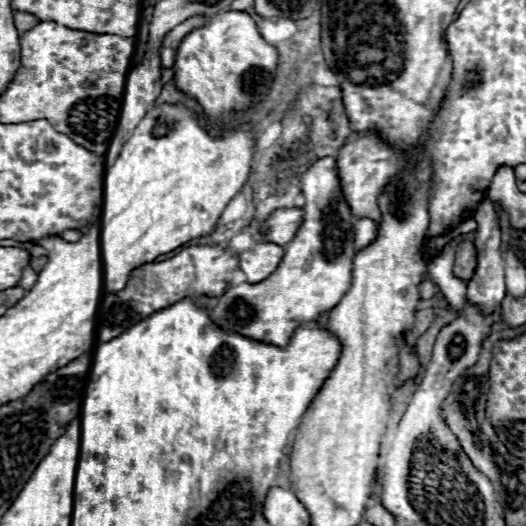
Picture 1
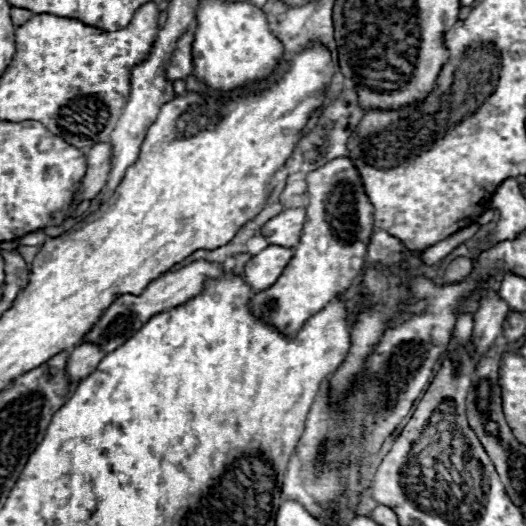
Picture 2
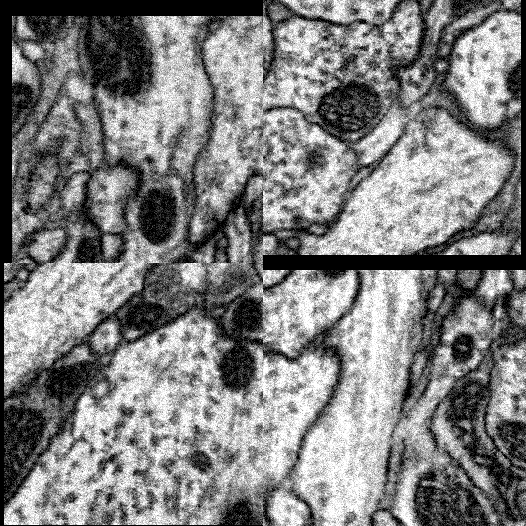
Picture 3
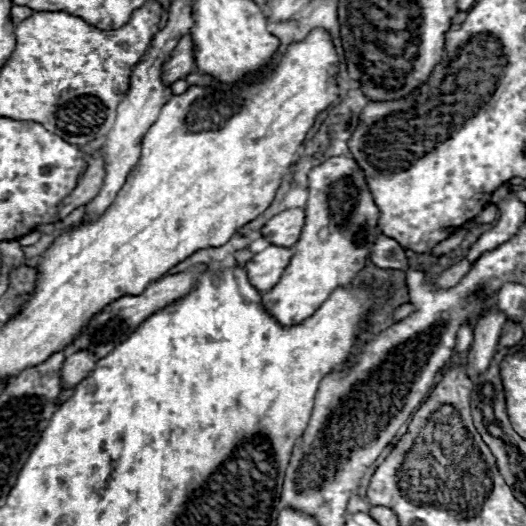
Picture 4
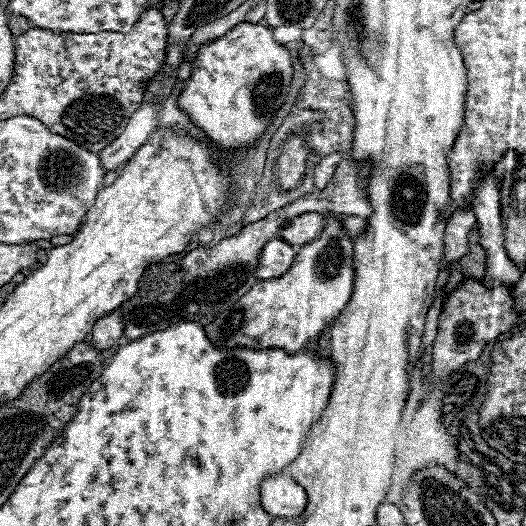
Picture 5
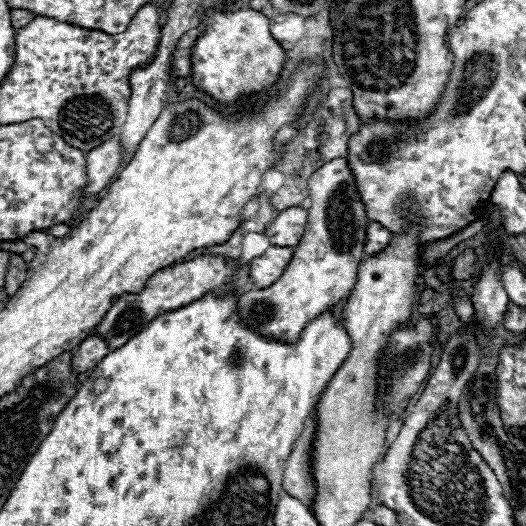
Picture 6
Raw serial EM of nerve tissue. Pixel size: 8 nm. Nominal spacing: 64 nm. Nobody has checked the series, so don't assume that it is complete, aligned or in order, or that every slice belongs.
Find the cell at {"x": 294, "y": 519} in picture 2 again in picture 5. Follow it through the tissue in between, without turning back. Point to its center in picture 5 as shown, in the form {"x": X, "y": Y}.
{"x": 282, "y": 497}

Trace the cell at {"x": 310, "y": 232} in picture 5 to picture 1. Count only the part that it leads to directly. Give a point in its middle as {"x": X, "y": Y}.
{"x": 281, "y": 227}

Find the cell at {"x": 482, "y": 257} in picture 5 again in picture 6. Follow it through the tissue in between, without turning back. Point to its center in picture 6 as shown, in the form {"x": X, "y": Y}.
{"x": 466, "y": 266}

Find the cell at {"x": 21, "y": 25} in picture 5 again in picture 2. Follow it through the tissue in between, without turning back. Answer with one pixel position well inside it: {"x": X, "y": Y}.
{"x": 20, "y": 17}

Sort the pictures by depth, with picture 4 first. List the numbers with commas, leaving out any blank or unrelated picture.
4, 2, 6, 1, 3, 5

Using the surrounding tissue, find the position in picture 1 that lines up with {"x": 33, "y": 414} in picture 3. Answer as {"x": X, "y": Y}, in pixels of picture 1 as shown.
{"x": 39, "y": 418}

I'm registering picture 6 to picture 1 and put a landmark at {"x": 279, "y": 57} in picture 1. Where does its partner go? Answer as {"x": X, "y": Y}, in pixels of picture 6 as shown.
{"x": 290, "y": 59}

